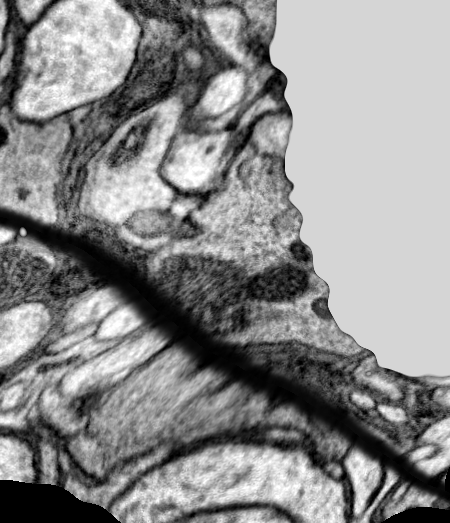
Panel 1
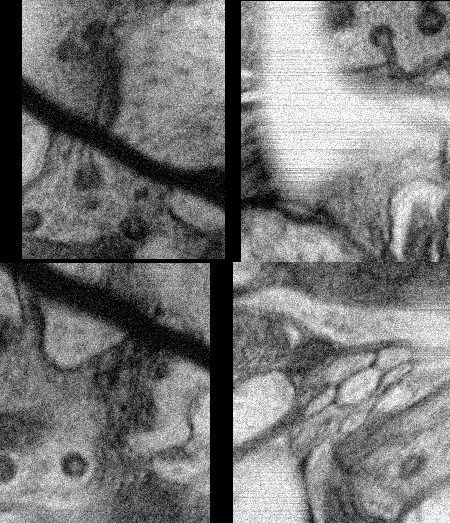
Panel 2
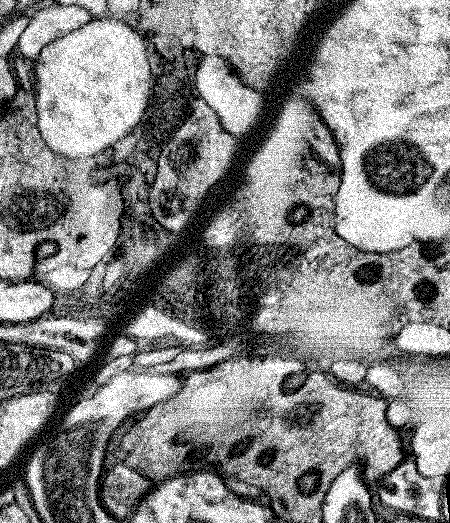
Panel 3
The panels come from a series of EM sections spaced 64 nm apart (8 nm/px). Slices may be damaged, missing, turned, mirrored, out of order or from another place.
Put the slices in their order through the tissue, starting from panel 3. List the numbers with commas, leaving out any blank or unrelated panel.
3, 2, 1

